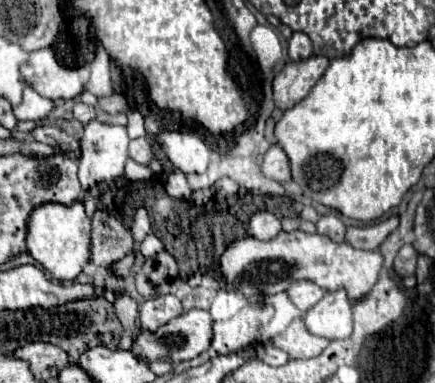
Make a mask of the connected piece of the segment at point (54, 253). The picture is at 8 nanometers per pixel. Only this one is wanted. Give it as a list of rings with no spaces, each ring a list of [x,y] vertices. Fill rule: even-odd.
[[[45,202],[33,208],[27,222],[27,252],[43,264],[57,280],[73,280],[89,262],[91,254],[91,220],[85,214],[83,202],[63,206],[59,202]]]

